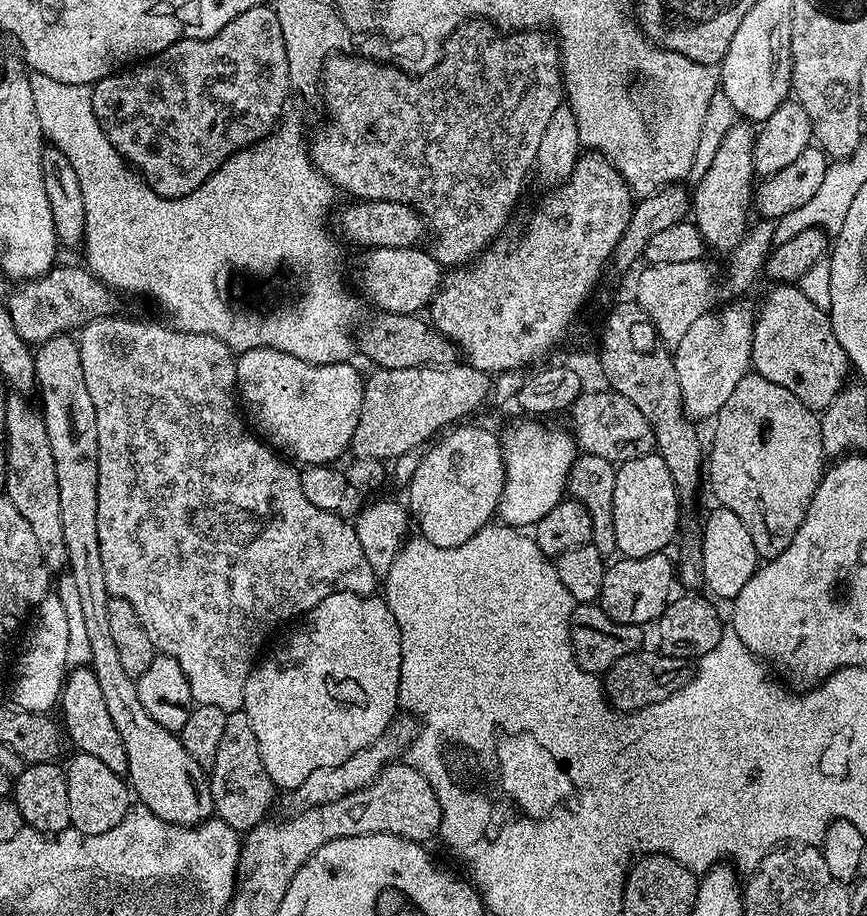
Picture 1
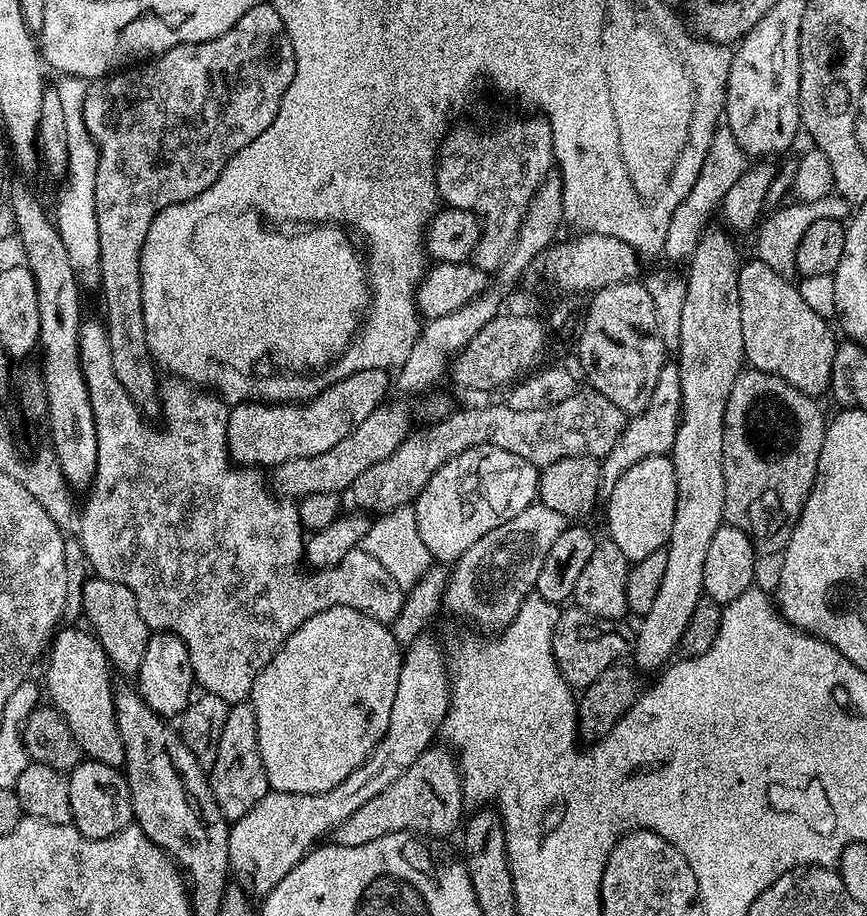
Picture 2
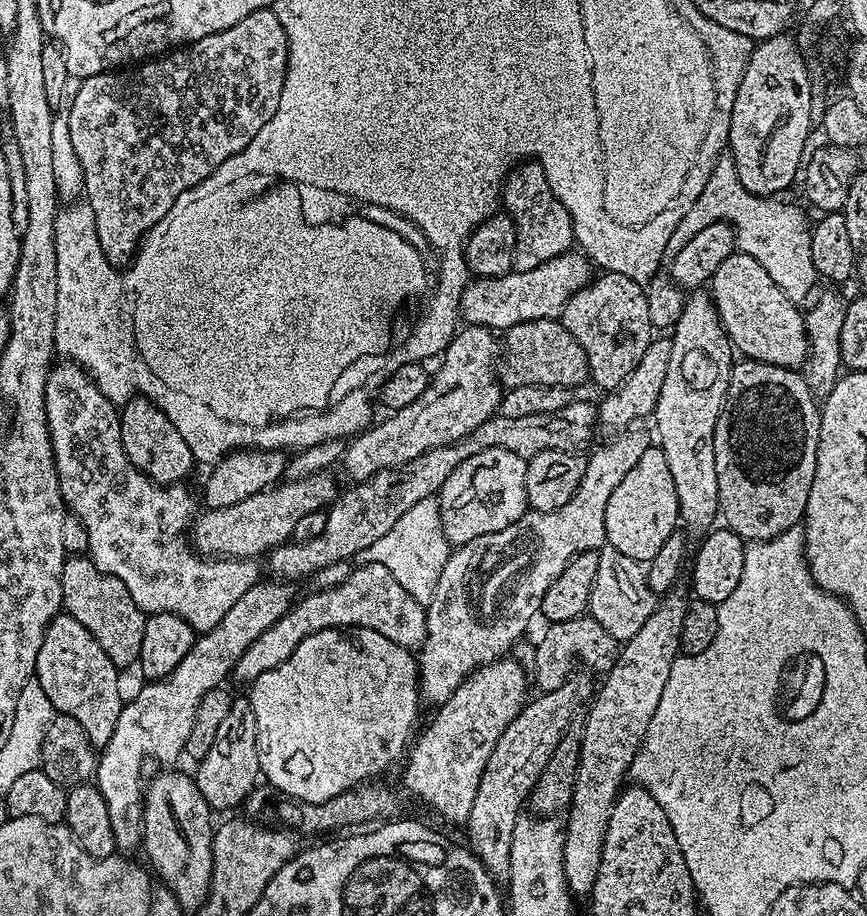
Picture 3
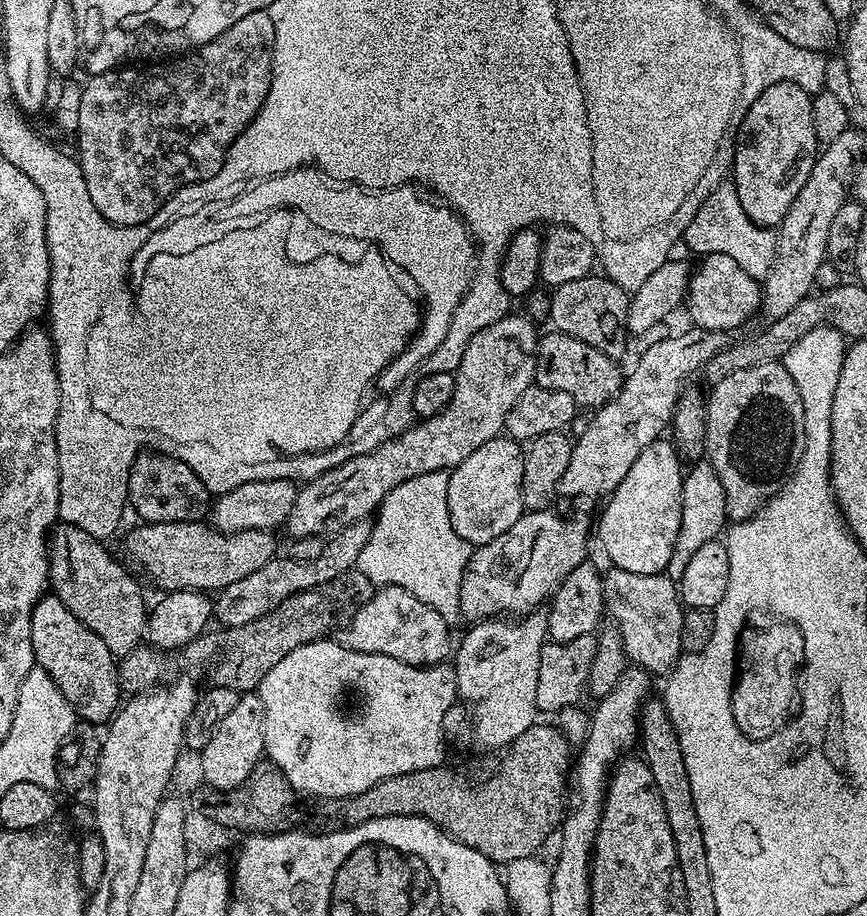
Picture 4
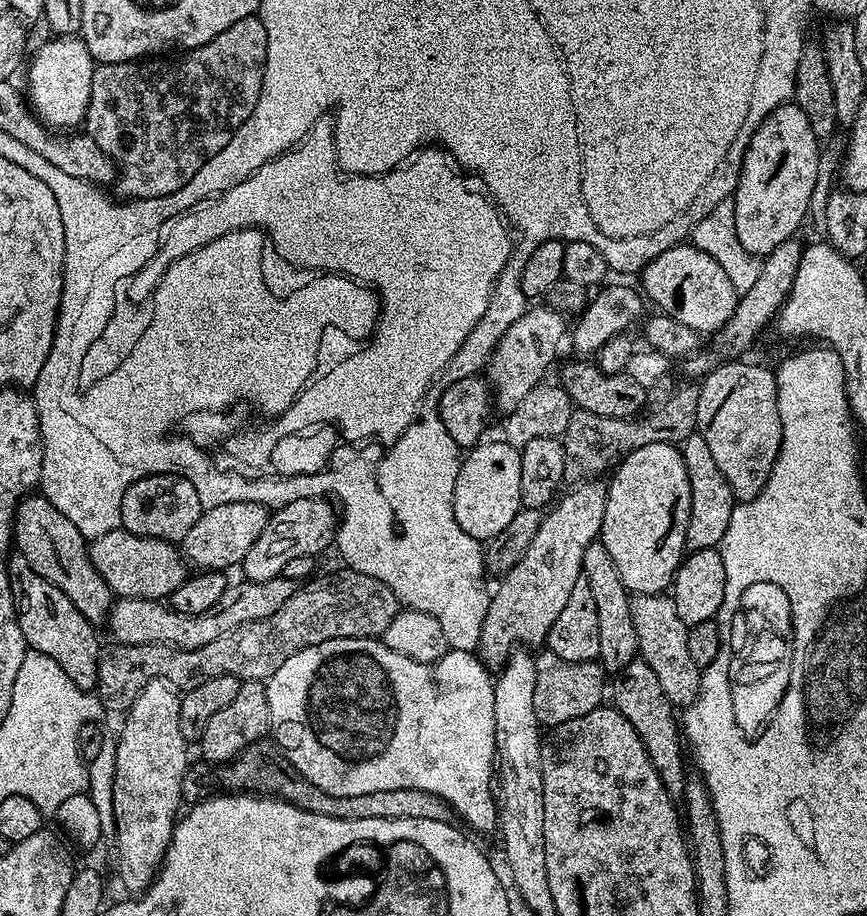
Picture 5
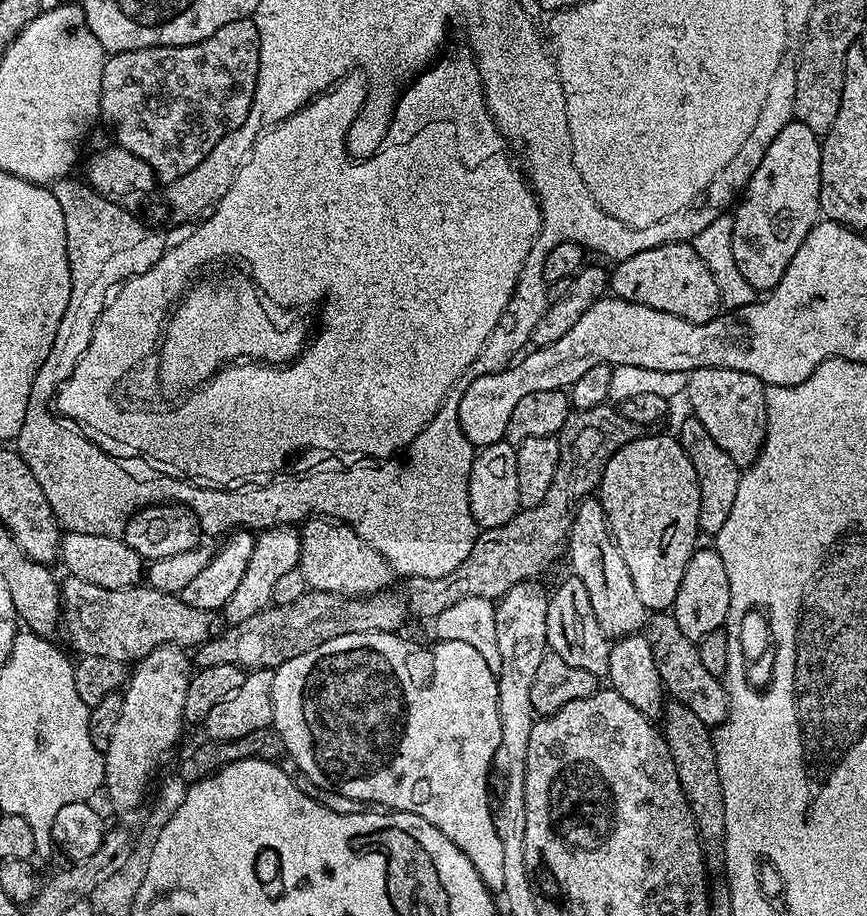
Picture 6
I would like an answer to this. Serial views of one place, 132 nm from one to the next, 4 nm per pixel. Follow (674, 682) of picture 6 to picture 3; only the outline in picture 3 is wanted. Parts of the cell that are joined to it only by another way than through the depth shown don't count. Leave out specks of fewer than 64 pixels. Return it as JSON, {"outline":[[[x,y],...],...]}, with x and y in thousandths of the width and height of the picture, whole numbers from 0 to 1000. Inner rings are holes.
{"outline":[[[705,596],[691,599],[690,627],[685,627],[685,640],[681,644],[677,671],[684,672],[690,683],[696,683],[713,701],[723,701],[740,688],[745,677],[757,668],[758,647],[750,644],[744,617],[737,611],[719,607]]]}

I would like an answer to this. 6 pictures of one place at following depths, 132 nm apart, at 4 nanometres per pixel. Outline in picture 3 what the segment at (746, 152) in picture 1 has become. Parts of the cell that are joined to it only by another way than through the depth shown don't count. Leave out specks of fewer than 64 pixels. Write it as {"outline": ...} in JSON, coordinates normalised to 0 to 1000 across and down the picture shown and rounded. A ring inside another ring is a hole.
{"outline":[[[812,317],[799,318],[790,326],[787,343],[779,358],[774,359],[773,370],[773,395],[768,400],[768,413],[764,413],[764,426],[754,451],[757,472],[761,475],[759,487],[768,496],[773,519],[777,522],[784,553],[783,571],[795,582],[812,583],[827,571],[825,568],[828,568],[830,558],[821,479],[842,421],[847,381],[825,330]],[[776,644],[760,652],[757,668],[745,677],[740,688],[731,692],[716,706],[710,715],[708,727],[702,729],[691,748],[690,754],[677,774],[678,782],[672,783],[674,805],[667,832],[667,845],[660,864],[660,876],[653,883],[655,900],[651,904],[651,957],[655,964],[655,973],[661,979],[677,979],[685,967],[685,959],[690,959],[690,945],[694,937],[694,924],[699,915],[701,898],[706,896],[706,882],[710,871],[717,864],[717,857],[725,846],[731,828],[738,821],[738,811],[743,808],[745,797],[750,793],[750,784],[754,784],[754,775],[759,775],[759,765],[764,763],[764,753],[768,753],[768,740],[773,740],[773,727],[777,727],[781,716],[785,715],[784,693],[787,679],[791,675],[795,656]]]}

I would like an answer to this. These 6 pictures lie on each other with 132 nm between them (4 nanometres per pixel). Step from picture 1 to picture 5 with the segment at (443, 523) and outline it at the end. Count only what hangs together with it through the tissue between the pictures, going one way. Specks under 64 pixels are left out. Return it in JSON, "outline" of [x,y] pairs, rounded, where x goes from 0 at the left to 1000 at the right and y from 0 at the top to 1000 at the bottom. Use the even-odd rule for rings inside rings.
{"outline":[[[577,478],[562,480],[539,490],[531,504],[528,526],[524,526],[524,566],[528,566],[528,574],[533,574],[542,587],[555,592],[579,583],[602,556],[600,490],[582,485]]]}

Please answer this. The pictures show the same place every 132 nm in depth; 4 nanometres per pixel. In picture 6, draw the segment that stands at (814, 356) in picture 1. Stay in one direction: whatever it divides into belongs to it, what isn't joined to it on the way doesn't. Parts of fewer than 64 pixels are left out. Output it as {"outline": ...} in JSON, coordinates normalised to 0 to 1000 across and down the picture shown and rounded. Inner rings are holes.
{"outline":[[[794,264],[761,267],[714,285],[704,297],[704,319],[705,322],[715,323],[720,328],[736,330],[754,338],[764,338],[768,343],[777,343],[782,347],[791,347],[791,352],[802,354],[819,352],[833,336],[825,297],[814,295],[814,286],[805,282]]]}

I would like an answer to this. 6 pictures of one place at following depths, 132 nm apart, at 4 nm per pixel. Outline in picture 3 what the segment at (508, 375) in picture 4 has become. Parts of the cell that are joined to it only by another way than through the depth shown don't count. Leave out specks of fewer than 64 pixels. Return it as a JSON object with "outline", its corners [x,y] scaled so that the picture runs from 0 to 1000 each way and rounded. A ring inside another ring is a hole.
{"outline":[[[535,354],[524,365],[524,369],[517,381],[512,383],[506,397],[507,403],[497,407],[491,426],[487,426],[487,431],[478,434],[478,439],[473,439],[473,443],[456,447],[439,463],[430,462],[414,474],[405,477],[394,501],[394,510],[397,509],[401,514],[405,523],[403,525],[426,524],[434,515],[446,511],[463,511],[468,504],[478,504],[478,500],[482,500],[496,491],[509,489],[516,485],[528,485],[533,478],[537,478],[547,469],[551,469],[551,465],[556,465],[556,461],[567,457],[576,451],[579,420],[573,410],[574,367],[569,359]]]}

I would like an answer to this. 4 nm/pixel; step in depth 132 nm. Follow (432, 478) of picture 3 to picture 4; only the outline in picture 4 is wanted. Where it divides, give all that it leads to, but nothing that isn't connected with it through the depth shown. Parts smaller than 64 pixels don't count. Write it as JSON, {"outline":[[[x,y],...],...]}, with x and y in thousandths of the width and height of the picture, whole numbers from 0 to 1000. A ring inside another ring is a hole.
{"outline":[[[419,571],[406,572],[377,586],[371,605],[367,605],[367,609],[338,611],[336,607],[328,605],[322,609],[309,611],[307,618],[293,622],[293,627],[288,627],[275,635],[265,635],[265,640],[255,642],[248,652],[248,676],[250,678],[254,676],[258,680],[260,687],[281,686],[288,679],[311,670],[311,666],[316,666],[325,657],[330,657],[330,653],[381,635],[385,631],[390,631],[390,627],[407,623],[418,596],[422,596],[424,591],[426,578],[420,575]]]}

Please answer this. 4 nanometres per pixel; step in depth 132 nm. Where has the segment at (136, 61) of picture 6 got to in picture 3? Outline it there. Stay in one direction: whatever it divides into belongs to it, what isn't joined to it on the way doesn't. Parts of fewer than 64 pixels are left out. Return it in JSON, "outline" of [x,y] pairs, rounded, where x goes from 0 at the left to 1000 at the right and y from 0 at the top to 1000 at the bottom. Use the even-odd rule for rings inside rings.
{"outline":[[[313,8],[299,9],[288,15],[284,15],[284,20],[279,20],[261,33],[234,39],[232,44],[224,44],[220,48],[209,51],[206,55],[195,56],[183,63],[172,64],[170,68],[153,74],[157,74],[153,79],[131,76],[114,79],[111,83],[96,84],[91,88],[92,97],[84,105],[81,105],[80,112],[82,158],[85,159],[85,165],[90,168],[95,181],[95,190],[97,191],[96,213],[108,234],[108,247],[113,251],[113,264],[118,277],[131,290],[150,289],[161,270],[161,263],[170,258],[172,251],[180,243],[187,242],[187,238],[191,237],[193,230],[201,225],[202,218],[220,211],[226,201],[238,195],[254,178],[261,178],[263,172],[279,165],[295,150],[298,142],[302,142],[302,138],[307,138],[307,133],[311,133],[311,129],[321,120],[325,94],[332,80],[332,38],[325,28],[325,24],[321,24],[321,15],[317,11]]]}

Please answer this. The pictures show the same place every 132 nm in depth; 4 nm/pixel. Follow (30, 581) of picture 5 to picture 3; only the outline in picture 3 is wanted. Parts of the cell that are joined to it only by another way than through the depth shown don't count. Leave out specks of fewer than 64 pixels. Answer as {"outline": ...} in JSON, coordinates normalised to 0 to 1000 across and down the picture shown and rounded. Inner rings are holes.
{"outline":[[[70,670],[55,680],[55,687],[48,697],[48,710],[44,710],[42,719],[40,746],[46,746],[46,751],[51,754],[50,763],[59,769],[68,781],[87,784],[95,791],[95,797],[99,797],[99,806],[104,806],[107,817],[112,819],[123,814],[136,789],[141,772],[138,738],[140,735],[131,727],[131,723],[122,718],[122,710],[118,710],[118,705],[108,701],[104,688],[99,688],[95,679],[90,679],[84,672]]]}

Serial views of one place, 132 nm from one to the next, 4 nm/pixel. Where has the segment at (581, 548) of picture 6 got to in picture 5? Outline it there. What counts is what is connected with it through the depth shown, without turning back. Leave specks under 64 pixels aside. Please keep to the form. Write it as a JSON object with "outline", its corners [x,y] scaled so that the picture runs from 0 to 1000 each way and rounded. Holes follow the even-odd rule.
{"outline":[[[697,594],[676,596],[671,628],[678,633],[681,645],[685,647],[685,663],[690,665],[691,724],[698,735],[716,734],[727,722],[735,719],[738,710],[729,674],[729,651],[717,631],[713,631],[713,618],[708,618],[708,609],[704,609],[704,600],[699,600]]]}

